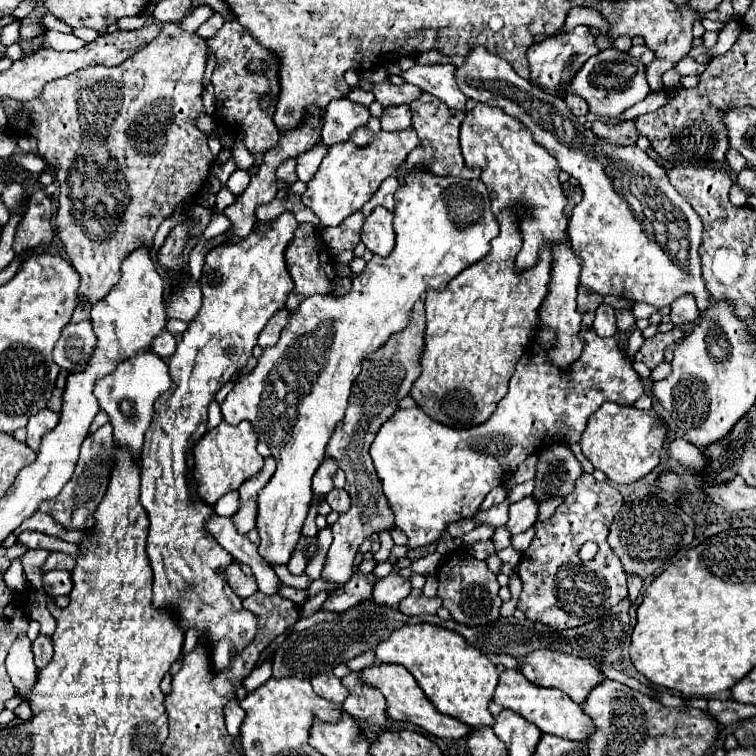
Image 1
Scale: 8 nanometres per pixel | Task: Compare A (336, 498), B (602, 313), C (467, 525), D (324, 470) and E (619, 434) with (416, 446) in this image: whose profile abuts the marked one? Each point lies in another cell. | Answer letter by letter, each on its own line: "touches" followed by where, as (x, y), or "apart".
A: apart
B: touches (600, 336)
C: touches (457, 521)
D: apart
E: touches (597, 409)

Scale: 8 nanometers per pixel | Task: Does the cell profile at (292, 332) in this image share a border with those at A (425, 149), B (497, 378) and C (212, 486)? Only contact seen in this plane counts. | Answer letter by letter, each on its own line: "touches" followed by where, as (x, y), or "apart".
A: touches (438, 174)
B: touches (473, 263)
C: touches (240, 422)

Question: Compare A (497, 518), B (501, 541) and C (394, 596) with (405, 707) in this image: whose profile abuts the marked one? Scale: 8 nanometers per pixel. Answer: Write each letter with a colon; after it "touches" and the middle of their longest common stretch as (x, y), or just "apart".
A: apart
B: apart
C: apart

